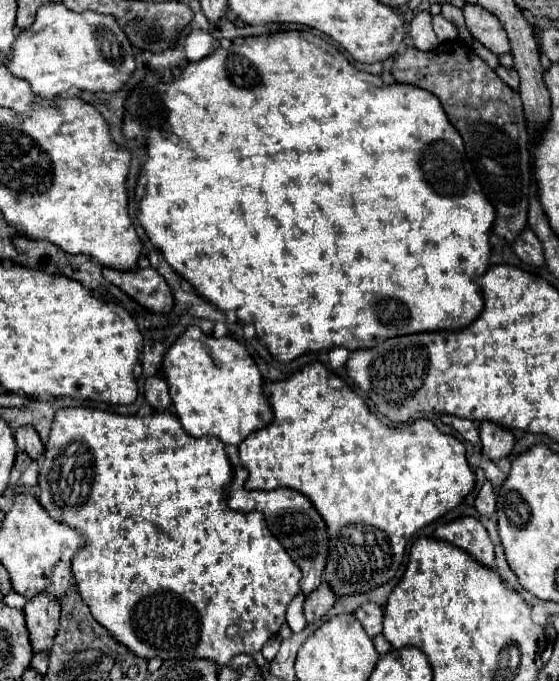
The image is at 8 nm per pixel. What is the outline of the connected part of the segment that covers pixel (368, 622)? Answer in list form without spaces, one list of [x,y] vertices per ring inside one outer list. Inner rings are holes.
[[[374,602],[362,604],[356,610],[356,618],[358,618],[358,622],[362,624],[362,628],[366,630],[366,634],[370,638],[374,638],[374,636],[378,636],[382,632],[382,616],[384,616],[382,608],[378,604],[374,604]]]

